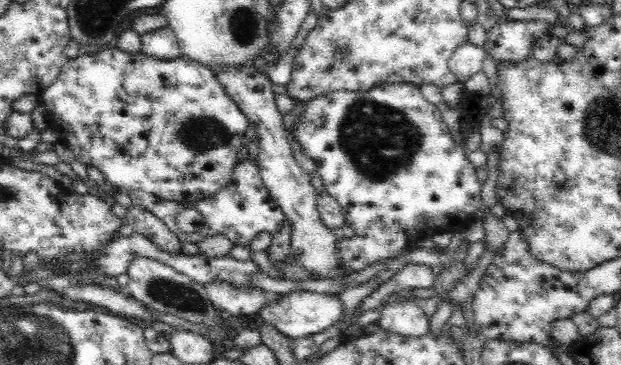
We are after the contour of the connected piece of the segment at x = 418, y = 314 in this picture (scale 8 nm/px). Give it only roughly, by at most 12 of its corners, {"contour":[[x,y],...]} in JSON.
{"contour":[[407,301],[380,307],[382,330],[404,338],[429,333],[429,317]]}

